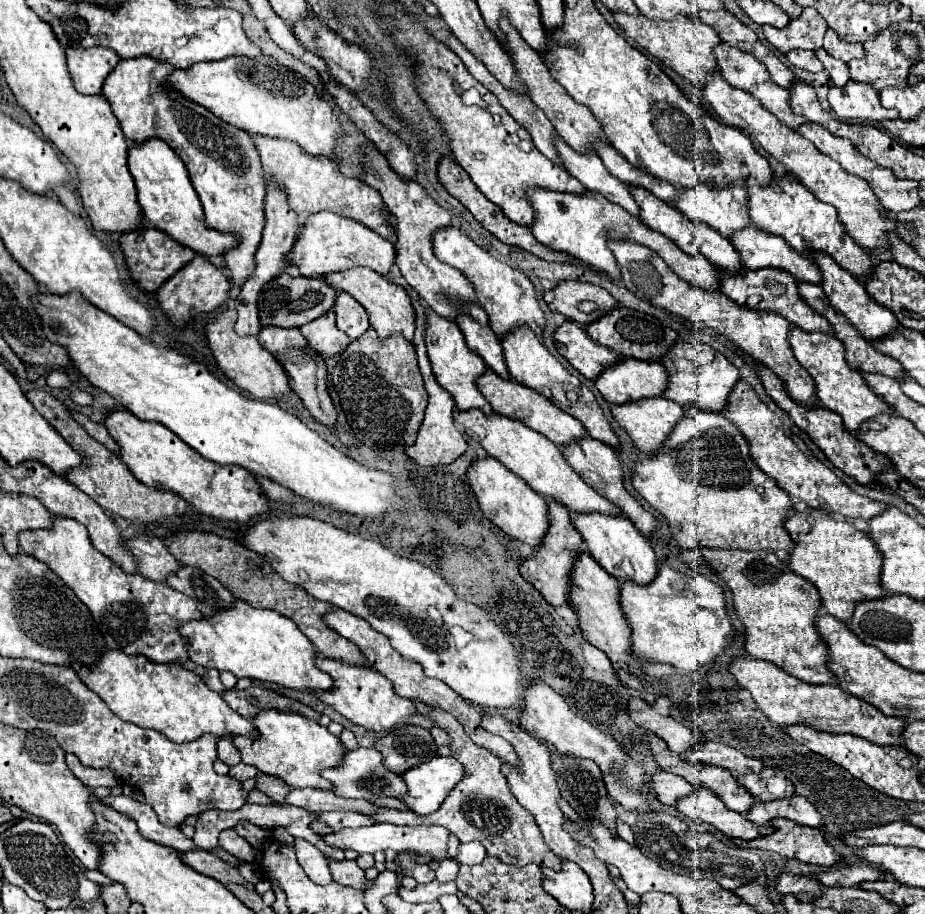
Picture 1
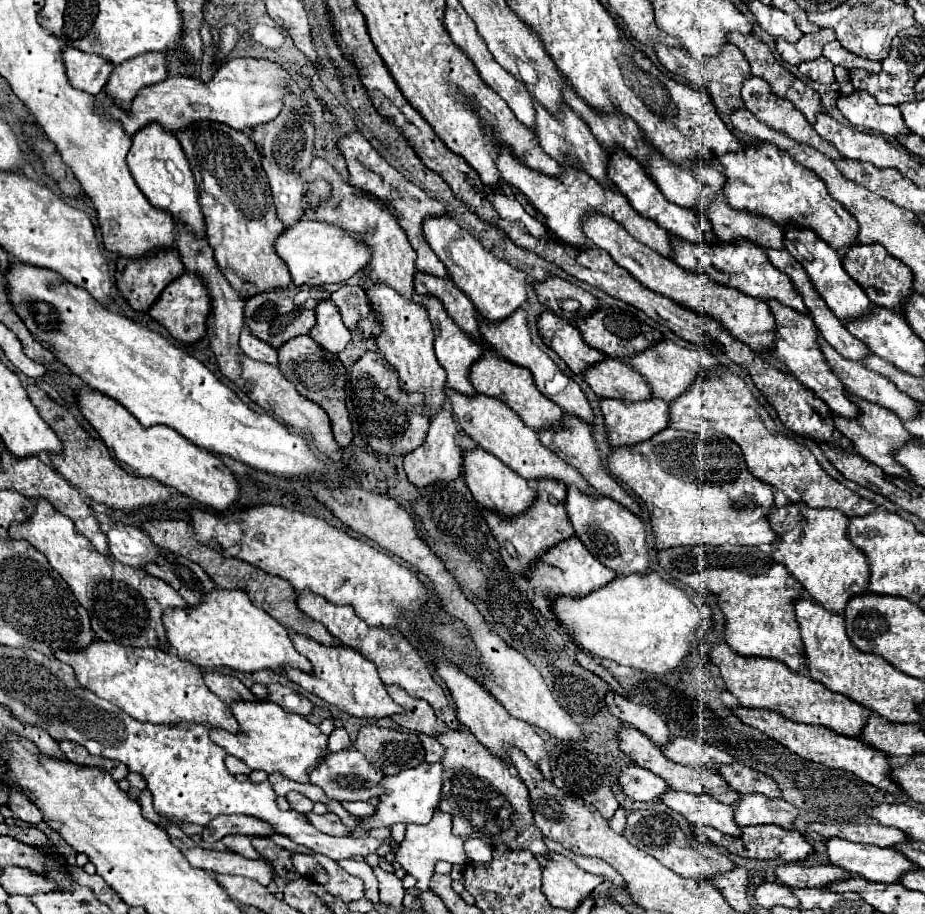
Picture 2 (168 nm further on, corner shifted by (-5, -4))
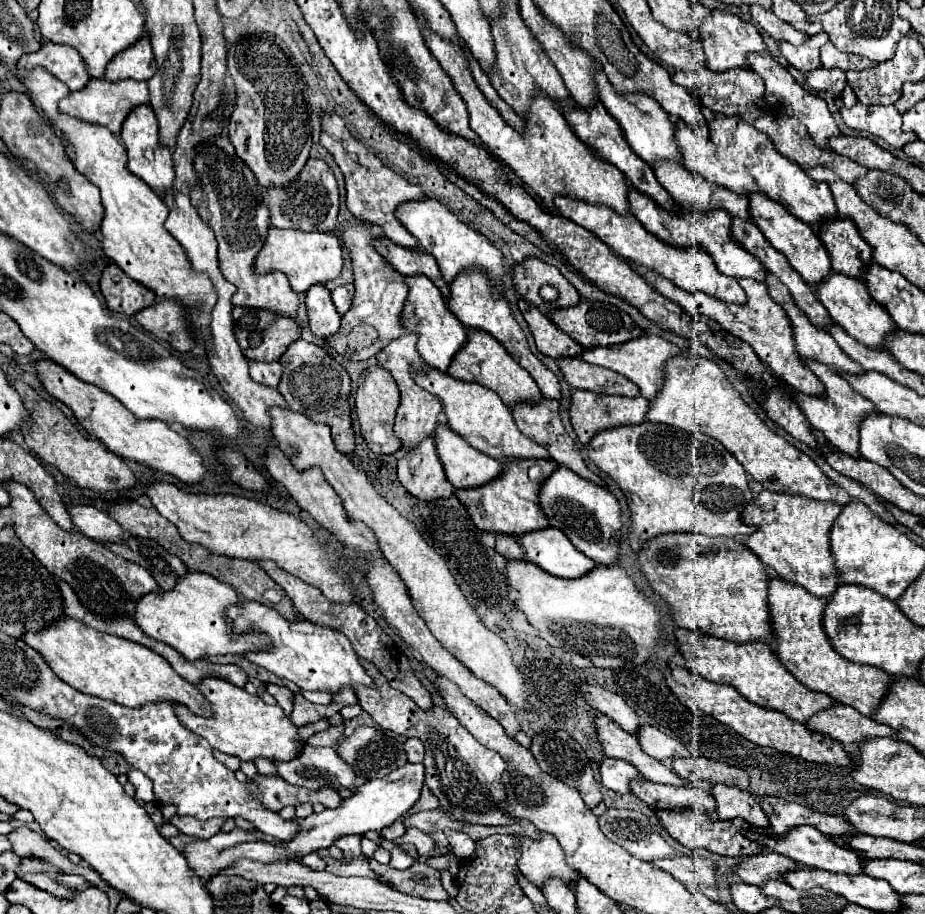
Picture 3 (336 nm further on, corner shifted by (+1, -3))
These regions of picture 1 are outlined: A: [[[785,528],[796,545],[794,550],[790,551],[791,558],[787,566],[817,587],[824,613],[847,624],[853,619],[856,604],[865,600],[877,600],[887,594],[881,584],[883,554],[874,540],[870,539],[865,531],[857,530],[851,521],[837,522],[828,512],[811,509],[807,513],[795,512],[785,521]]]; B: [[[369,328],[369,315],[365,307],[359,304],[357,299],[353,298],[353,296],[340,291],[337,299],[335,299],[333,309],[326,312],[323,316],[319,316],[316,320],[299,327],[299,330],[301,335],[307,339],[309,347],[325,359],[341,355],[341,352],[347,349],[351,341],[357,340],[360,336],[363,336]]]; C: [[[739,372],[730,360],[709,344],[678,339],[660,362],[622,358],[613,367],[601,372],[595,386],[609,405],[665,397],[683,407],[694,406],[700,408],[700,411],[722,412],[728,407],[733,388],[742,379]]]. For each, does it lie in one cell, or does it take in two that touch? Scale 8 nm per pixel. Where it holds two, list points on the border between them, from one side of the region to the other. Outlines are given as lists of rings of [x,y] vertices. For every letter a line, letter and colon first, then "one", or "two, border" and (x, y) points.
A: one
B: two, border (333, 309), (335, 325), (351, 340)
C: two, border (660, 362), (668, 373), (668, 384), (662, 393), (663, 396)

